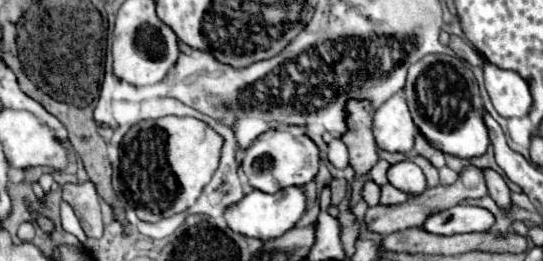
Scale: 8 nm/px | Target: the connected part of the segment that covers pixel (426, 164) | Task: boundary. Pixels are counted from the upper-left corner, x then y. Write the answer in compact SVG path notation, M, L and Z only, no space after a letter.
M417 156L412 161L415 161L415 163L422 169L424 175L427 179L427 186L429 188L436 187L440 182L439 172L438 170L428 161L428 159Z

